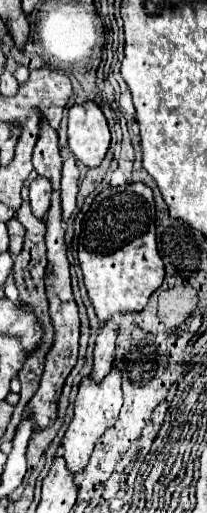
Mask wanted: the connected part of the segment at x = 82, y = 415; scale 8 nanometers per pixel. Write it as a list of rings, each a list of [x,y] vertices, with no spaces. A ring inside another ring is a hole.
[[[114,366],[100,382],[94,382],[92,376],[82,378],[82,382],[78,386],[78,396],[74,402],[74,418],[64,434],[64,440],[62,440],[62,446],[64,446],[62,456],[66,458],[72,472],[78,472],[88,464],[88,458],[92,454],[96,440],[116,422],[118,412],[122,408],[122,402],[124,402],[124,396],[122,396],[122,372],[120,372],[120,368]]]

